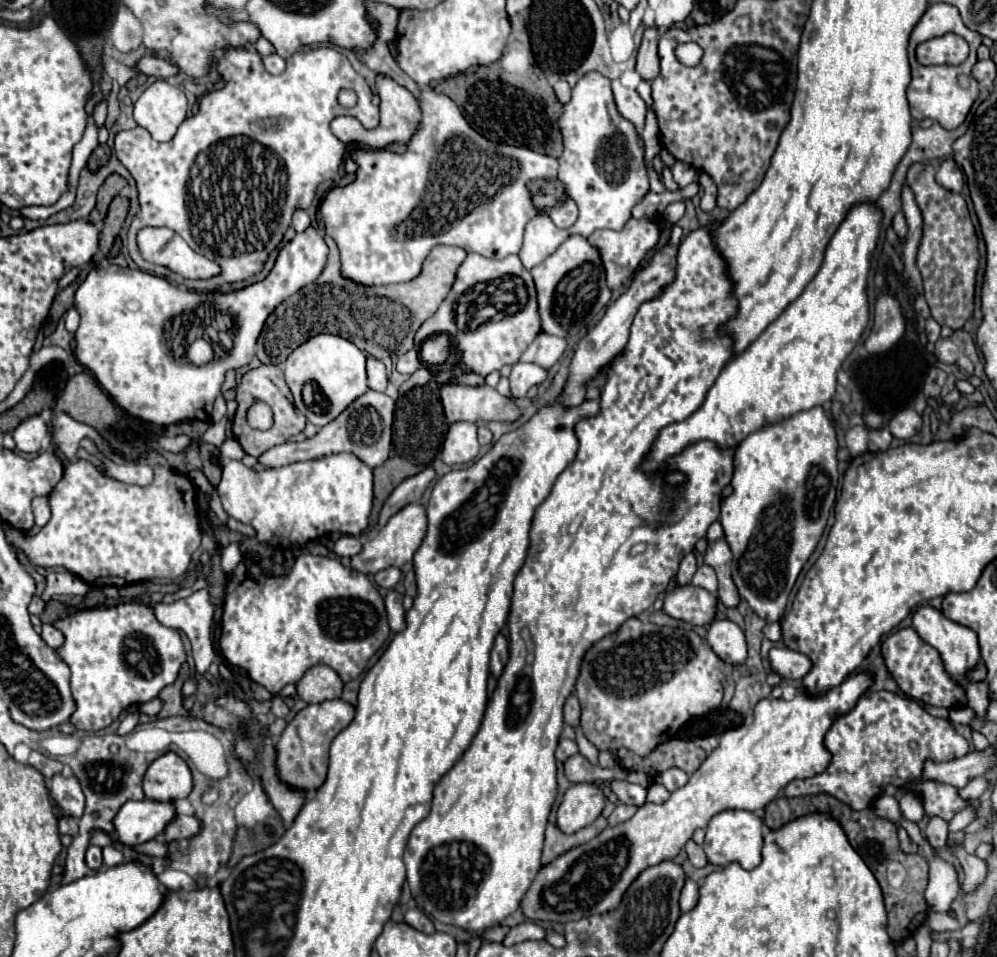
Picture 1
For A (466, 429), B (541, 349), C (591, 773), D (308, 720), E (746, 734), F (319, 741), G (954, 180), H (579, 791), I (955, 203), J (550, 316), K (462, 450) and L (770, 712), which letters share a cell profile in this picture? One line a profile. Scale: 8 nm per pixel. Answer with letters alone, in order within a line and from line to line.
A K
B
C
D F
E L
G
H
I
J

